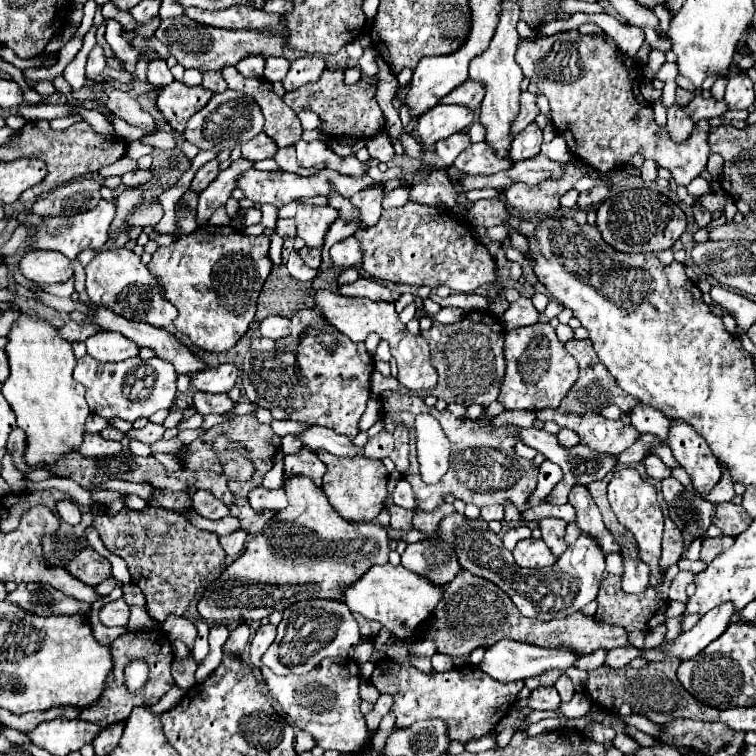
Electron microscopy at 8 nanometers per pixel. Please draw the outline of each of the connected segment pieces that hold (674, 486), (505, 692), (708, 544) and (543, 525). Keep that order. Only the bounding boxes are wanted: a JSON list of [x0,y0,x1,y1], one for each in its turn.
[[662,477,716,539],[370,659,524,743],[700,535,734,563],[538,517,568,555]]

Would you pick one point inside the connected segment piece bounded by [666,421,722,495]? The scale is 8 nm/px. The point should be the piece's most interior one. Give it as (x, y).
(691, 451)

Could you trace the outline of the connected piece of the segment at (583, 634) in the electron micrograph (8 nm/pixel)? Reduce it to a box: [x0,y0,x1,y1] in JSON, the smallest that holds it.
[408,571,626,657]

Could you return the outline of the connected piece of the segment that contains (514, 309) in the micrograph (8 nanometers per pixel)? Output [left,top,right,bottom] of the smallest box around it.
[502,297,538,331]

